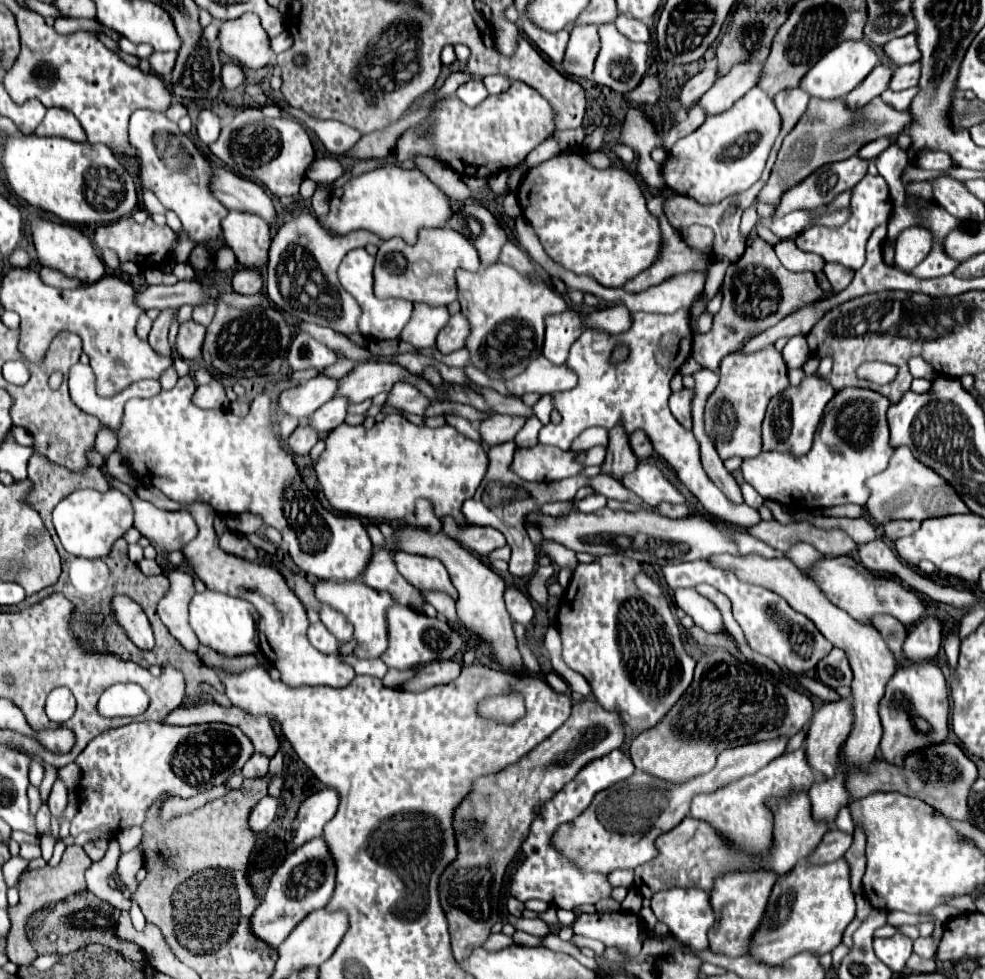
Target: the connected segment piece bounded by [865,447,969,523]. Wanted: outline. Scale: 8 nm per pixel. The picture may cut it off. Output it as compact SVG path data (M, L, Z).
M897 447L889 467L867 479L867 487L871 489L871 497L865 505L869 515L877 523L887 523L891 519L929 519L929 517L943 517L943 515L963 515L969 513L963 499L955 493L955 489L943 481L943 477L937 477L933 469L923 465L907 447Z

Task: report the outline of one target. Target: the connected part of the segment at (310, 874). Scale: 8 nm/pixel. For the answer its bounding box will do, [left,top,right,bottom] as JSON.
[251,837,335,947]

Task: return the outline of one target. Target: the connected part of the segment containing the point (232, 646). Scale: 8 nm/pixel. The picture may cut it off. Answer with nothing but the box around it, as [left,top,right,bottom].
[189,591,259,655]

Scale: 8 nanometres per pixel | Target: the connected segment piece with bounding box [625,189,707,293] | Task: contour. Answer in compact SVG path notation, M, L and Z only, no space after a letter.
M663 189L661 195L651 197L647 201L647 207L651 213L655 213L661 219L661 229L663 229L663 253L655 265L651 265L647 271L631 279L625 289L631 293L639 293L643 289L649 289L651 285L659 285L667 281L673 275L687 273L687 271L707 271L707 261L697 249L691 249L681 233L673 229L673 225L667 221L667 215L663 213L663 201L671 197L671 189Z

